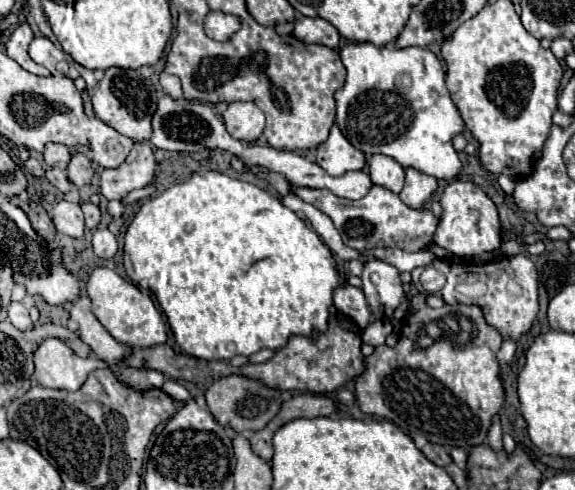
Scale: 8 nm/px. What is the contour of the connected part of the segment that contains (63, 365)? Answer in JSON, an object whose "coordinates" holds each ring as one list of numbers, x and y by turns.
{"coordinates":[[47,338,35,352,35,380,45,388,79,390,87,380,89,372,95,368,109,369,116,377,121,373,117,365,92,355,92,358,79,358,63,340]]}

